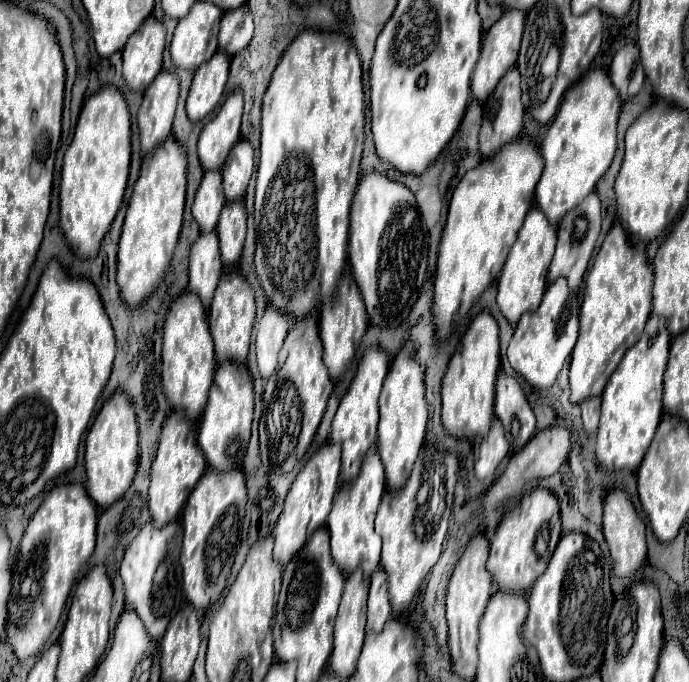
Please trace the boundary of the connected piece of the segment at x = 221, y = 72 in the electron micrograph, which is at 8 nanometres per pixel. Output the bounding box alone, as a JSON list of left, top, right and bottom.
[186,52,230,122]

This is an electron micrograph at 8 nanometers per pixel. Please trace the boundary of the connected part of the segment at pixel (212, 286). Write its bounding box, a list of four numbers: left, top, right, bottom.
[190,232,222,308]

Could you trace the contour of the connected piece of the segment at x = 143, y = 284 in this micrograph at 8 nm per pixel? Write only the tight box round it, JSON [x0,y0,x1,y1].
[118,138,186,306]

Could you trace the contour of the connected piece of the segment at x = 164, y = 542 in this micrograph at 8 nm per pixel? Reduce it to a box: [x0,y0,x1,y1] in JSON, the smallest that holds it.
[120,522,168,640]

